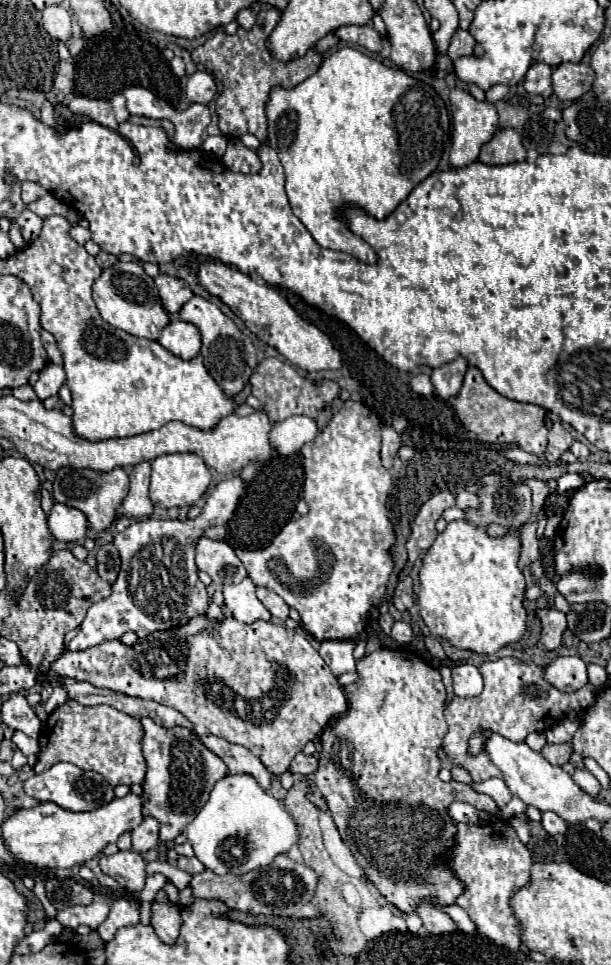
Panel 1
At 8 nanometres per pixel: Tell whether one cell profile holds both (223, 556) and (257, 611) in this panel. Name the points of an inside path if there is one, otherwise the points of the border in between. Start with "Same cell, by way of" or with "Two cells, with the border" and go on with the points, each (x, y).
Two cells, with the border (222, 587), (226, 584), (239, 584), (240, 582), (242, 582), (242, 580), (244, 580), (244, 578), (249, 577)

